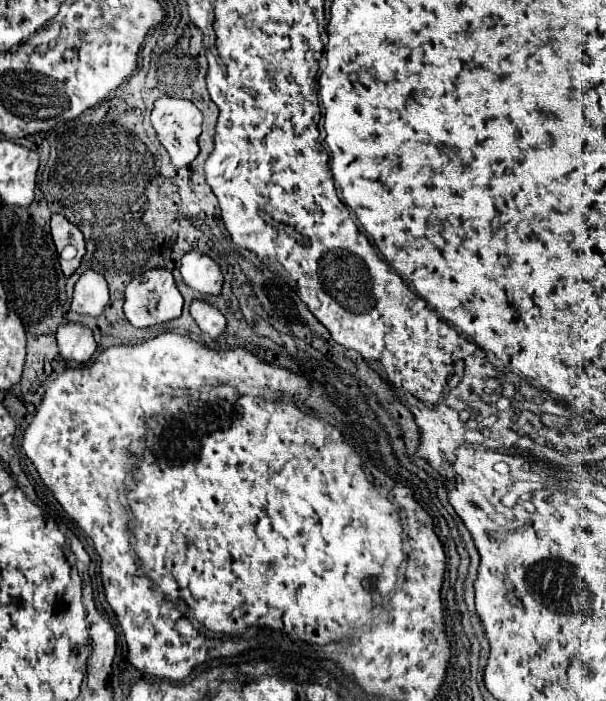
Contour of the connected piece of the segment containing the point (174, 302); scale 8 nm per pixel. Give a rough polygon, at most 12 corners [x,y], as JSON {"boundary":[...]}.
{"boundary":[[164,268],[126,286],[124,314],[136,328],[182,314],[182,294]]}

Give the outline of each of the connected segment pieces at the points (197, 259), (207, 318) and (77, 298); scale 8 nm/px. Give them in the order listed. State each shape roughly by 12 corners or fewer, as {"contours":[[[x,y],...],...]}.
{"contours":[[[200,252],[182,258],[184,284],[200,294],[222,292],[220,266]],[[196,300],[190,314],[210,338],[222,336],[226,320],[214,306]],[[84,272],[74,286],[72,310],[98,318],[108,306],[106,280]]]}

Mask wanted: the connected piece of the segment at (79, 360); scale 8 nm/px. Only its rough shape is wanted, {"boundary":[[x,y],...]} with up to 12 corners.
{"boundary":[[60,324],[56,340],[62,358],[86,364],[96,350],[92,332]]}

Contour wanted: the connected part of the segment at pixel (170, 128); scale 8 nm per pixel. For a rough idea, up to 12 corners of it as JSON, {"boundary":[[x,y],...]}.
{"boundary":[[182,98],[154,102],[152,128],[176,168],[198,156],[202,112]]}

